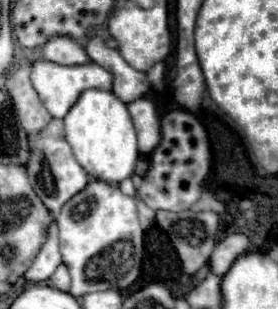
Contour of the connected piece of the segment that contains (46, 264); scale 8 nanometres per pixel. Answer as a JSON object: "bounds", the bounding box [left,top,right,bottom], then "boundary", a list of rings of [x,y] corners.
{"bounds":[25,223,61,283],"boundary":[[[51,223],[51,227],[49,227],[49,239],[41,247],[41,251],[35,257],[33,265],[27,269],[25,279],[31,281],[31,283],[43,283],[43,281],[47,281],[55,273],[57,265],[61,265],[61,255],[59,255],[57,227],[55,227],[55,223]]]}

